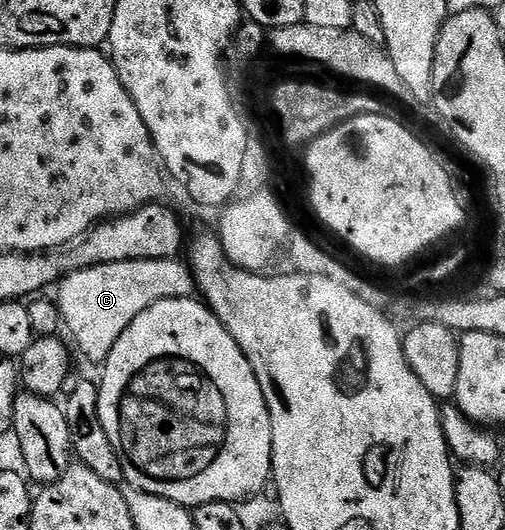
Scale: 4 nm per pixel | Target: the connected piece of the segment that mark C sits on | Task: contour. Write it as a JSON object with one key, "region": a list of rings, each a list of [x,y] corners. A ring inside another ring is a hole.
{"region":[[[142,259],[141,261],[117,261],[86,267],[64,275],[57,284],[57,302],[63,318],[65,331],[75,342],[74,350],[84,355],[91,363],[107,362],[117,337],[157,301],[166,299],[190,299],[193,295],[193,280],[190,270],[182,262],[169,259]]]}

